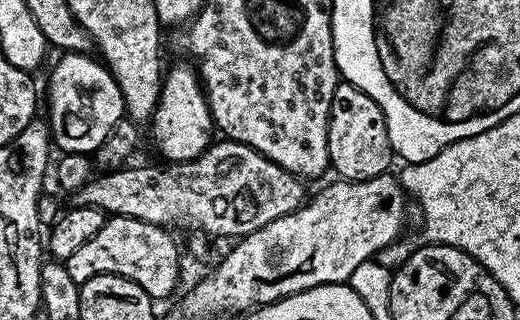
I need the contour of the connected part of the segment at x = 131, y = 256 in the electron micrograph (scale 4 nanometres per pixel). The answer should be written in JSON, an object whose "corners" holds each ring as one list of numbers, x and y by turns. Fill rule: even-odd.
{"corners":[[107,217,104,228,87,240,83,246,65,262,68,275,76,283,87,282,97,274,115,274,132,280,144,288,153,300,166,298,178,286,178,273,182,262,178,259,178,246,171,231,165,226,157,226,139,218]]}

